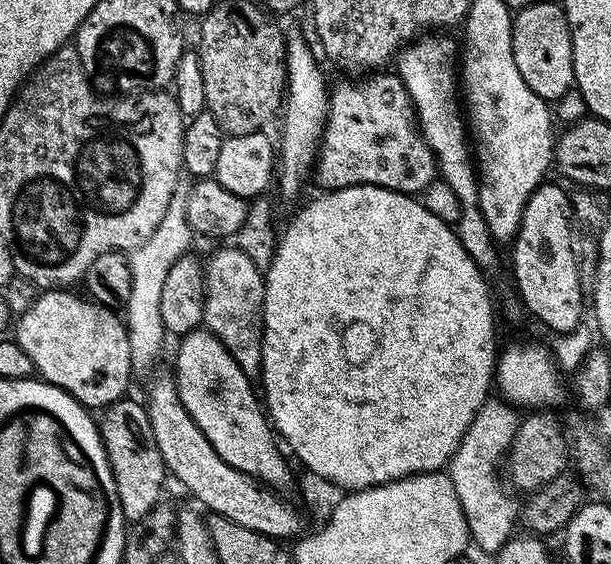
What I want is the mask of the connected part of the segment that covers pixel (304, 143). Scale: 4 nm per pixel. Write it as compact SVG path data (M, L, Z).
M295 33L286 38L287 42L287 91L285 104L281 109L283 134L277 137L277 185L287 197L295 197L309 181L319 151L319 140L323 137L323 128L327 122L327 102L329 83L323 79L323 73L315 62L315 53L311 45Z

